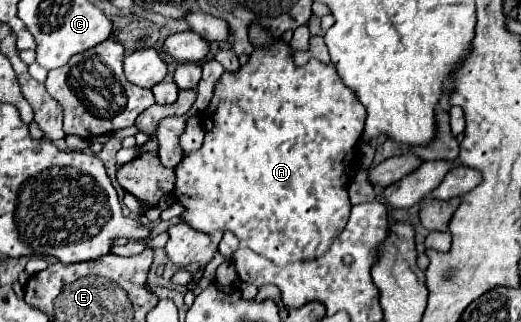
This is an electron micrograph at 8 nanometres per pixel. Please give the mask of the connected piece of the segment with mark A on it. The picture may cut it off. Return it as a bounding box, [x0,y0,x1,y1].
[175,26,365,264]

